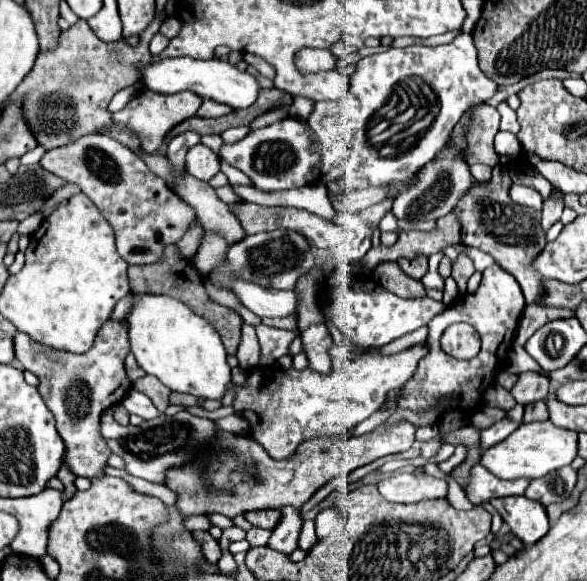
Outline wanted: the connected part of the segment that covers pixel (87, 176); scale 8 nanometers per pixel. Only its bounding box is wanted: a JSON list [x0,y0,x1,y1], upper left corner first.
[40,134,196,264]

